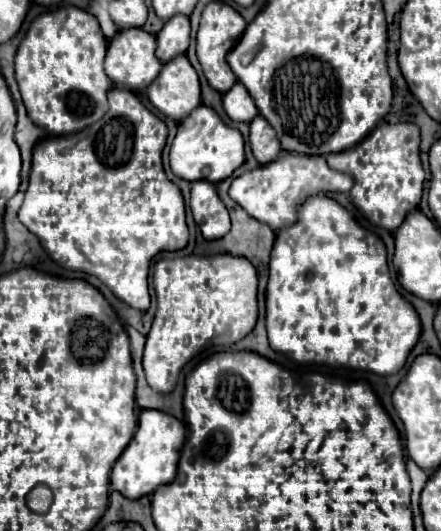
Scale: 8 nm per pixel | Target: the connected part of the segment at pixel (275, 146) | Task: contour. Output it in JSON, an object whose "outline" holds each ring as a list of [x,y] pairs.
{"outline":[[[257,116],[253,118],[251,122],[251,136],[249,136],[249,142],[251,142],[251,150],[253,150],[253,156],[257,158],[259,164],[267,164],[267,162],[273,162],[281,150],[281,144],[275,136],[275,130],[269,126],[269,122],[265,122],[265,118]]]}

